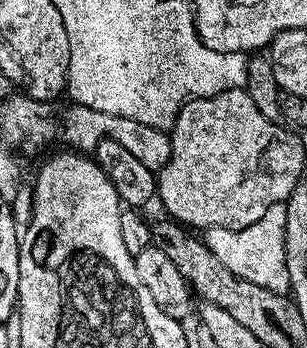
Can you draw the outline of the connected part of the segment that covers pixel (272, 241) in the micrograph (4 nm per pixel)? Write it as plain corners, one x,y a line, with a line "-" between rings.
277,203
255,224
242,230
212,226
204,233
204,242
214,256
232,273
266,289
283,293
290,291
291,277
287,267
287,204

